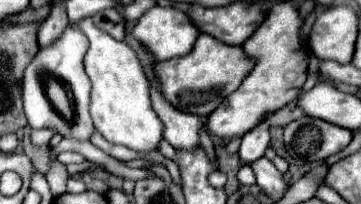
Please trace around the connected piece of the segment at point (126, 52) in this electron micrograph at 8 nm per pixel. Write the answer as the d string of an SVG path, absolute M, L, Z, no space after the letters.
M90 18L76 22L88 40L90 48L84 56L84 70L92 82L90 114L94 128L112 144L126 146L138 154L158 152L158 144L164 140L164 124L156 116L150 100L150 80L138 60L138 54L126 44L118 42L106 32L98 30Z

